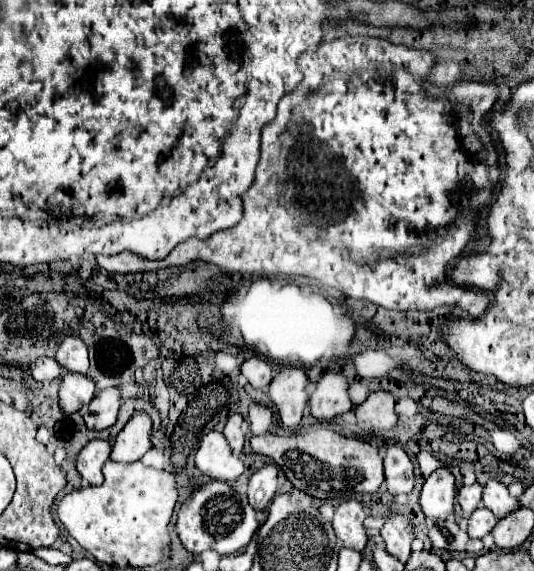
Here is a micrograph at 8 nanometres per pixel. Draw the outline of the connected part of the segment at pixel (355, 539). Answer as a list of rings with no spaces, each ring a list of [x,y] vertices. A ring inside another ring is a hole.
[[[342,501],[336,507],[336,513],[332,517],[332,527],[336,537],[342,541],[344,547],[350,547],[354,551],[362,551],[366,545],[366,531],[364,531],[364,509],[358,501]]]

